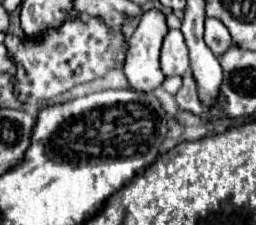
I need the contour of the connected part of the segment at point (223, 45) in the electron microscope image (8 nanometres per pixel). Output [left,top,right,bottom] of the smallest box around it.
[205,19,231,57]

